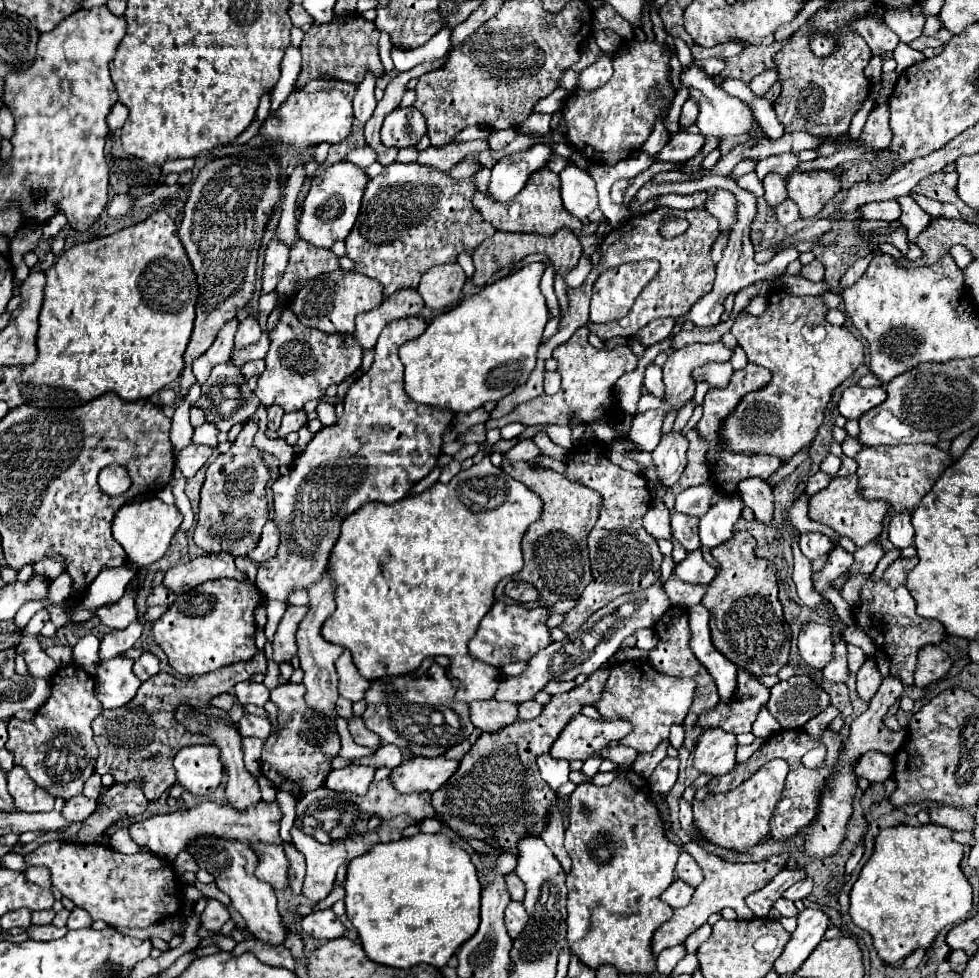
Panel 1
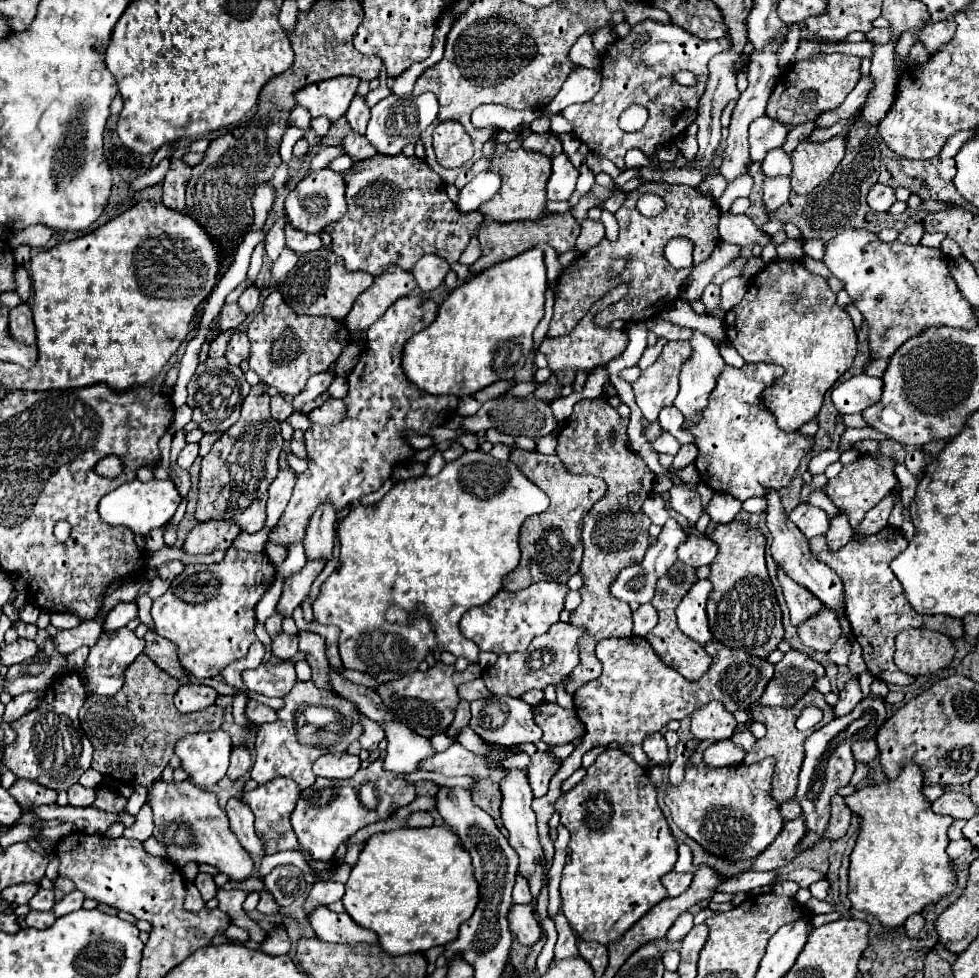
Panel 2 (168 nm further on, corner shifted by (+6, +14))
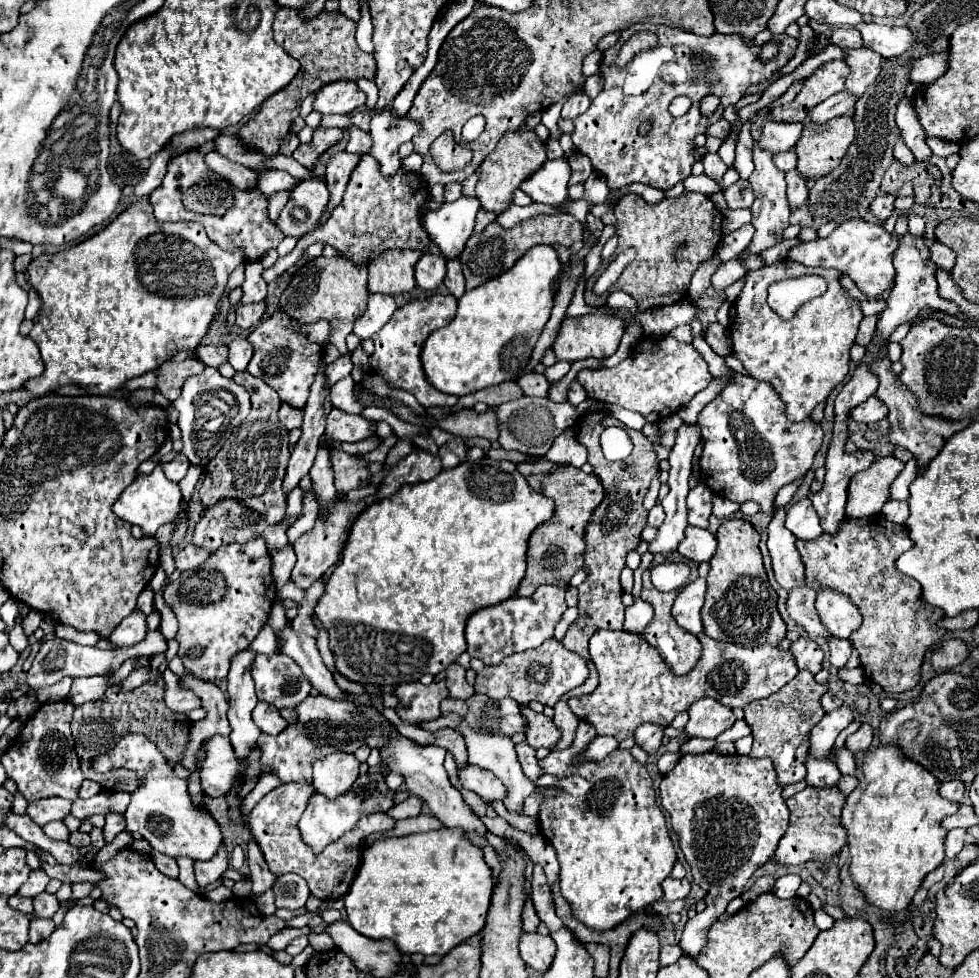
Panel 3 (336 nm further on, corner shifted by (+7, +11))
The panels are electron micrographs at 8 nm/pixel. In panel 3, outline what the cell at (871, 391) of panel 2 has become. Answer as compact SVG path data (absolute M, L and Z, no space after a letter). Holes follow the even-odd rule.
M869 397L863 405L859 405L851 411L851 419L855 419L857 423L867 423L867 425L881 421L887 415L889 415L887 405L881 403L877 397Z

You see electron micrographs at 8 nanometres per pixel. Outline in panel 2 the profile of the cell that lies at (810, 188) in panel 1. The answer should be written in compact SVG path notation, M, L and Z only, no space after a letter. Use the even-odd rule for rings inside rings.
M834 136L826 142L800 142L790 154L792 158L792 190L796 194L810 194L820 182L828 180L840 160L844 158L846 138Z

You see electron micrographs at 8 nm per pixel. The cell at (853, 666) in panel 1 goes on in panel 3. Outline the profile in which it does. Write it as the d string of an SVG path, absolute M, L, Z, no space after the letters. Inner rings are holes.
M831 637L829 639L829 653L831 653L831 665L841 669L847 663L849 655L851 655L851 641L849 639Z

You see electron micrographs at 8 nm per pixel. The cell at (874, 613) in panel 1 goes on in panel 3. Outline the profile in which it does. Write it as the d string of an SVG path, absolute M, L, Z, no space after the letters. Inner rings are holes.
M883 515L865 519L845 517L839 523L835 535L823 533L813 541L801 541L801 539L797 541L797 549L805 565L805 585L809 585L815 591L835 589L837 593L845 593L863 615L863 625L855 633L851 633L849 639L853 647L859 651L865 677L871 683L881 685L883 691L887 693L901 693L913 689L919 683L919 671L927 649L945 635L945 631L939 627L939 619L943 617L939 609L931 609L931 605L925 605L921 601L921 585L913 577L899 573L899 569L895 567L897 557L911 547L913 541L907 533L907 527L893 523Z

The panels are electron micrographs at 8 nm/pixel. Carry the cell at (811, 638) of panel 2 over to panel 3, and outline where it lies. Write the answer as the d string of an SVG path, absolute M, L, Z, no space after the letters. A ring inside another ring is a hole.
M803 585L799 589L791 589L789 593L789 599L787 599L787 611L791 615L791 619L801 625L803 629L807 629L807 633L811 637L825 637L829 639L829 631L821 625L819 617L817 617L817 611L815 611L815 597L817 593Z

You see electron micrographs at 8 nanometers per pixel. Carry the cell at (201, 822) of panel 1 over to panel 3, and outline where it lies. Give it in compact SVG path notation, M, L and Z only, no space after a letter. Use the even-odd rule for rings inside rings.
M307 781L283 783L281 787L267 793L253 808L249 814L249 828L261 847L265 861L269 865L269 871L273 875L281 877L285 873L297 873L307 881L307 885L315 897L319 897L321 901L333 901L333 899L341 899L349 891L349 885L359 867L361 849L363 849L367 837L371 833L391 831L395 827L395 821L387 813L371 813L371 817L363 817L363 821L359 821L359 825L355 825L355 829L351 829L351 833L345 833L339 841L327 845L327 849L323 849L319 855L315 855L311 851L311 847L303 843L299 827L297 827L299 817L305 811L307 801L313 793L315 793L313 783L307 783Z

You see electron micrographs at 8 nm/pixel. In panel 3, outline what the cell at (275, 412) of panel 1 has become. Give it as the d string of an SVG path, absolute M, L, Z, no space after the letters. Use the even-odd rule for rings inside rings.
M281 405L279 409L279 419L281 423L287 427L287 429L295 429L295 427L301 427L303 423L303 413L299 409L293 409L291 405Z

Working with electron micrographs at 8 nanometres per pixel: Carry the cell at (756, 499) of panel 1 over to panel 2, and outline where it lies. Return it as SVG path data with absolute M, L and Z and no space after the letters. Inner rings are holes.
M768 490L768 494L764 494L766 500L766 526L772 534L772 558L774 562L800 586L804 586L806 590L810 590L826 608L842 608L844 610L844 590L842 590L842 582L838 578L838 574L834 570L828 570L826 564L816 562L812 558L812 552L808 550L808 540L804 538L804 534L800 534L800 530L796 526L792 526L792 522L788 520L782 504L780 504L780 496L774 490Z

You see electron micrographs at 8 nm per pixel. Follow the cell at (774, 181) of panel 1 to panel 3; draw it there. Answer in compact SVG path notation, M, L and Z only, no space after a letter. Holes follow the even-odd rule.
M795 151L775 153L775 155L773 155L773 161L775 161L775 165L777 165L781 171L791 171L791 169L797 167L797 153L795 153Z

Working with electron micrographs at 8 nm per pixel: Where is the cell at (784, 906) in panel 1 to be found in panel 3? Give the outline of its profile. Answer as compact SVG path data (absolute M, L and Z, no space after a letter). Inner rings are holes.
M783 875L777 879L775 887L773 887L773 893L779 897L779 899L791 899L797 895L797 889L801 885L801 877L799 875Z

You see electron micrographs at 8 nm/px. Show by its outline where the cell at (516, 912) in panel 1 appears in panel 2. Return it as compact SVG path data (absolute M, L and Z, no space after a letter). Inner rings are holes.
M512 904L508 910L510 932L524 946L532 946L540 938L540 928L534 918L532 904Z

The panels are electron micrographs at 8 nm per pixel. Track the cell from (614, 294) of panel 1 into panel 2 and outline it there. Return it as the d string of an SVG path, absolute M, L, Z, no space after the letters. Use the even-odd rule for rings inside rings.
M616 286L612 290L608 290L606 296L602 296L589 310L588 314L574 326L572 332L558 336L558 338L544 338L544 342L540 344L540 352L544 352L548 356L548 368L552 370L552 376L538 384L534 394L536 398L540 398L542 402L554 402L564 386L570 386L576 380L578 372L590 372L598 366L602 366L604 362L610 362L614 358L618 358L626 346L628 346L628 334L624 330L610 330L610 328L598 328L592 324L592 318L596 313L604 310L604 306L612 306L616 304L620 298L624 298L624 294L628 292L628 286Z

